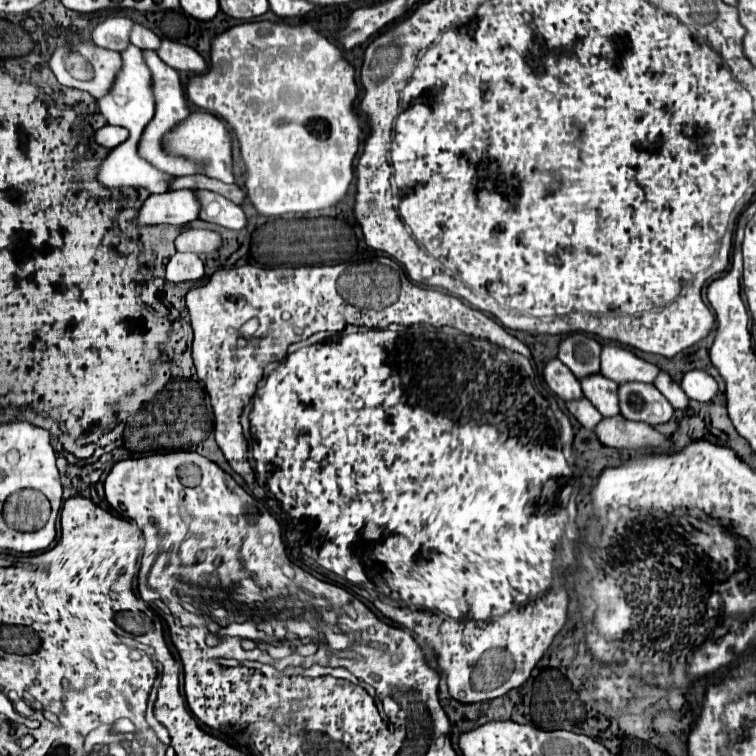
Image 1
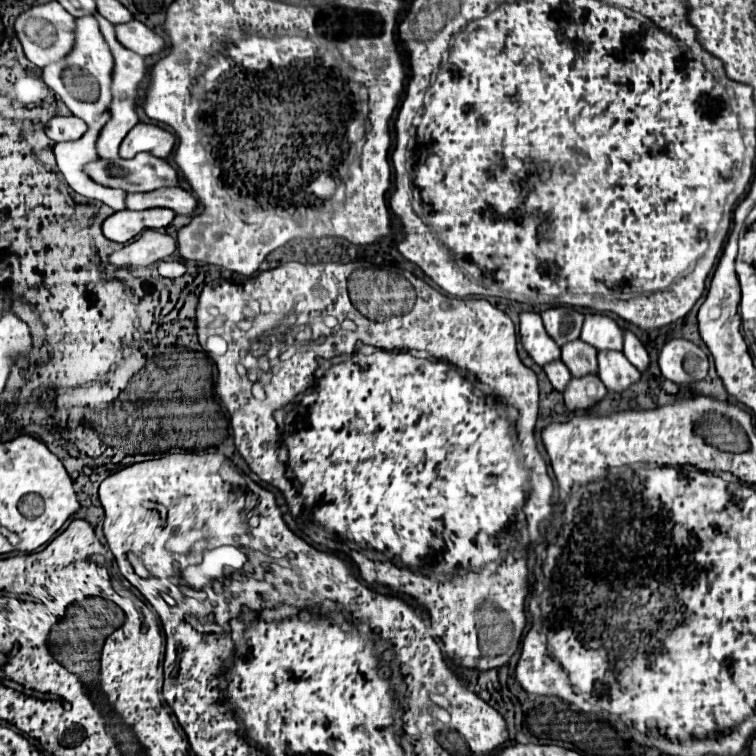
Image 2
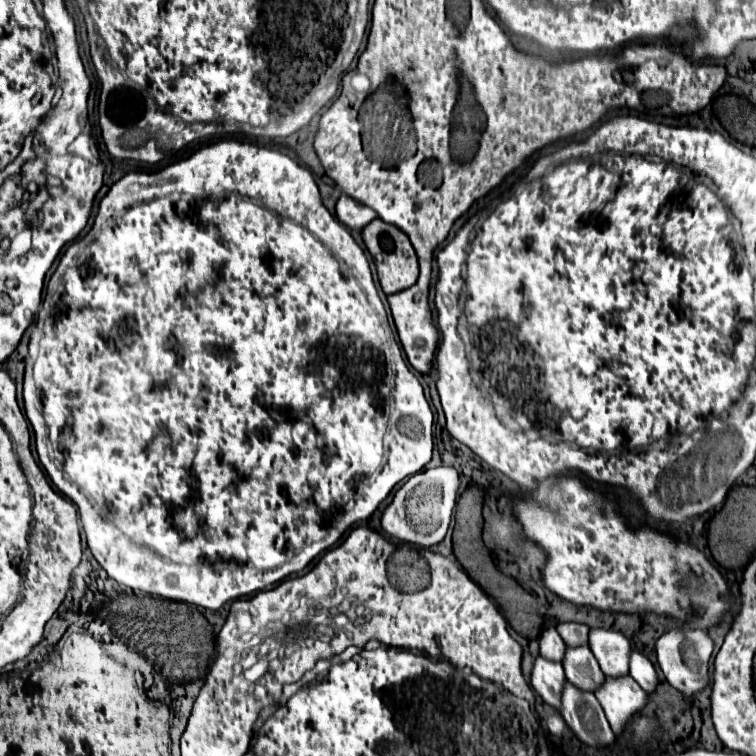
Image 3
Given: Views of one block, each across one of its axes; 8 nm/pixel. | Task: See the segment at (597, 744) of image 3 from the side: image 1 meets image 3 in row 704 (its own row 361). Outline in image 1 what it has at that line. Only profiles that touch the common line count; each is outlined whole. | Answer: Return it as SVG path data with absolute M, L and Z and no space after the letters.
M570 334L560 342L558 358L582 380L584 376L600 374L600 350L602 346L586 334Z

